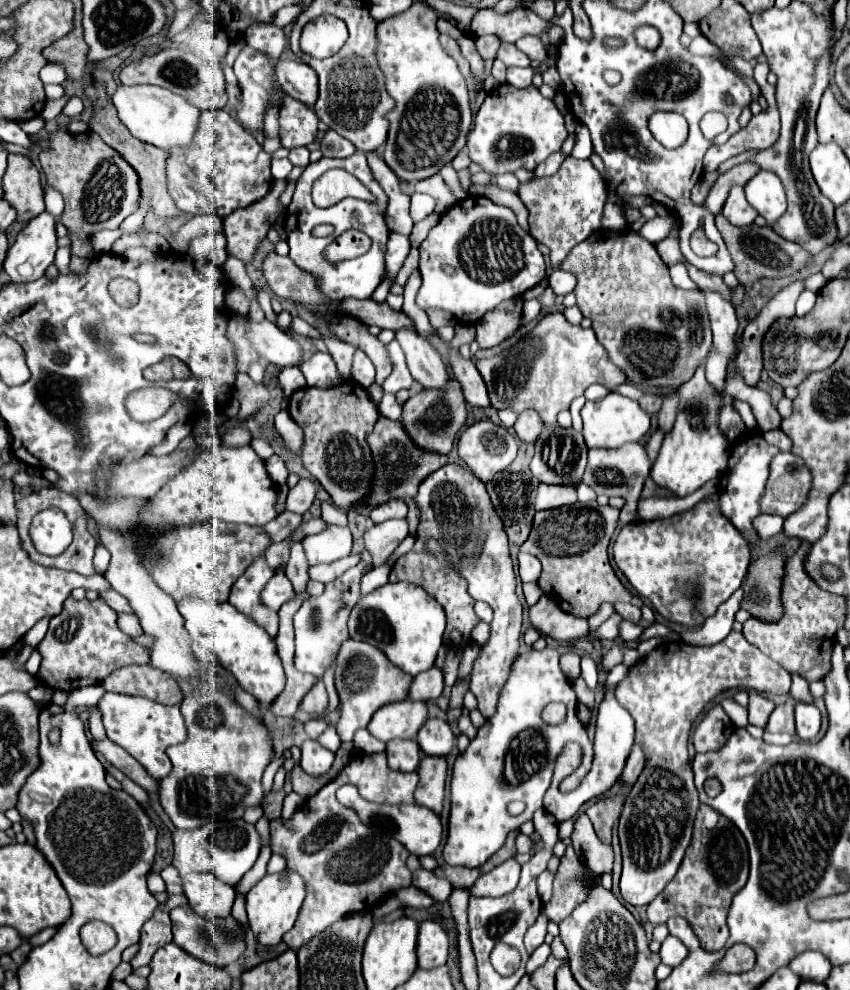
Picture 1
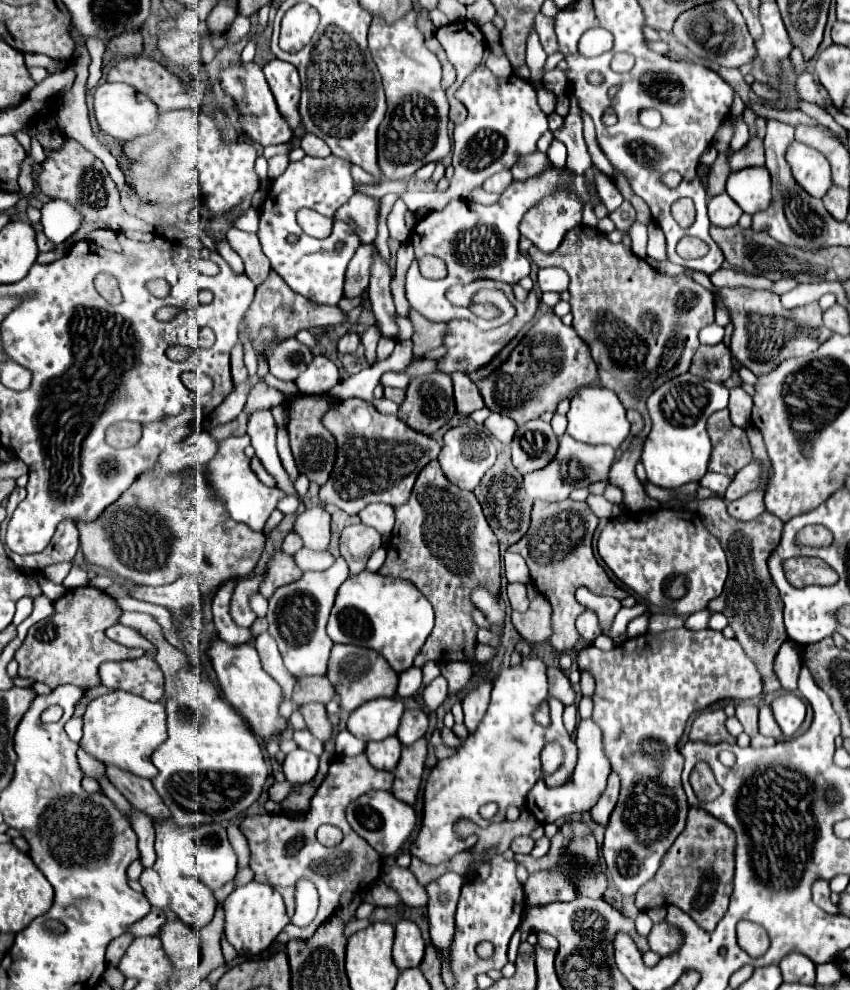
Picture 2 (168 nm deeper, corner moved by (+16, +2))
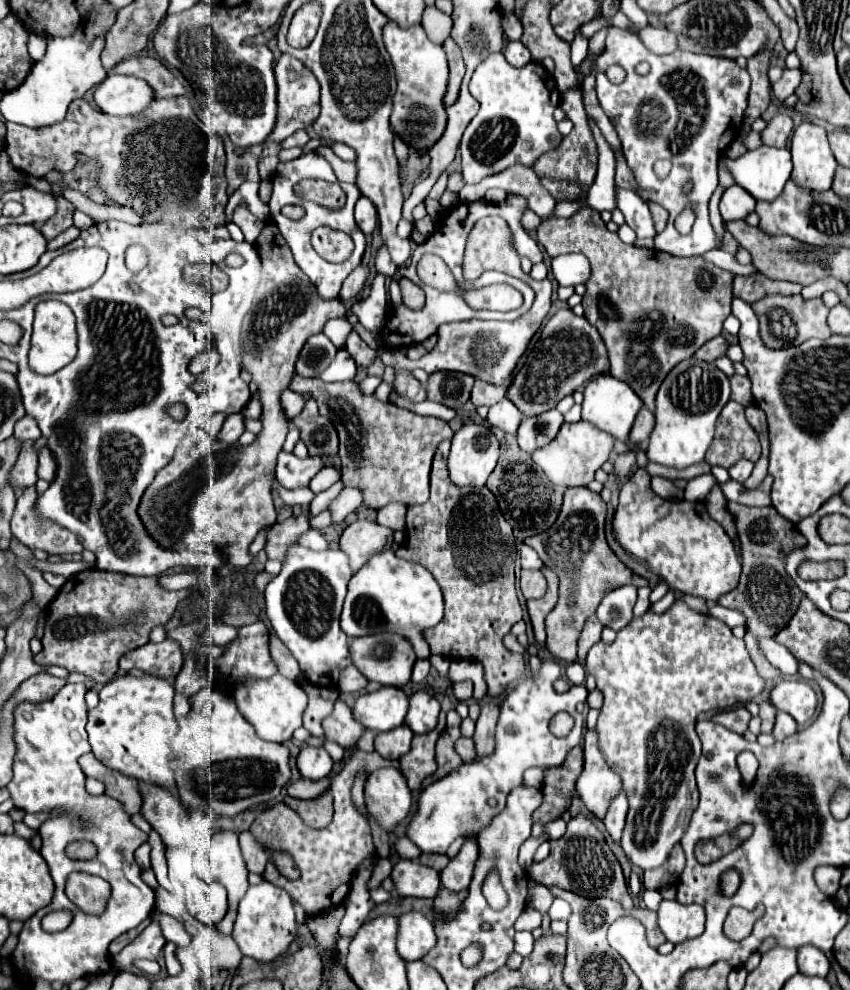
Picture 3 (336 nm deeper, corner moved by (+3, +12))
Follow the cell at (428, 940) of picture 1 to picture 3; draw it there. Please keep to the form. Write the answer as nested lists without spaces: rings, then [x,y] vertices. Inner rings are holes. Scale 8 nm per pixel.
[[[409,911],[399,917],[399,937],[397,951],[405,961],[423,959],[437,943],[435,927],[431,919],[427,919],[419,911]]]

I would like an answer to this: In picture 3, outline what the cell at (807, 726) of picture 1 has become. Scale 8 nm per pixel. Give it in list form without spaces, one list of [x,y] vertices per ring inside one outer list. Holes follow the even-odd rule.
[[[783,679],[771,691],[771,703],[777,709],[789,713],[799,725],[805,725],[817,709],[817,695],[807,681]]]

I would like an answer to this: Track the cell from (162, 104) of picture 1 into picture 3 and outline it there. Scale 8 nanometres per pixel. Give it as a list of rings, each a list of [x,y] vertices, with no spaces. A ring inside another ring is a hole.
[[[109,73],[95,91],[95,103],[99,105],[99,109],[115,117],[139,115],[149,107],[149,101],[153,99],[155,95],[149,83],[117,73]]]

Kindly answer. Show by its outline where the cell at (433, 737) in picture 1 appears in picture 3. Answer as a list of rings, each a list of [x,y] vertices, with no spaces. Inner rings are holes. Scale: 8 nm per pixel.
[[[417,691],[409,699],[409,713],[405,717],[405,725],[413,733],[429,733],[437,725],[437,715],[439,701],[425,691]]]

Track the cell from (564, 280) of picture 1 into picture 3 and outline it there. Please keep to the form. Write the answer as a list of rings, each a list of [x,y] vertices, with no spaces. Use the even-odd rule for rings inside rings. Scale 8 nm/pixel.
[[[561,255],[553,259],[551,271],[559,285],[579,285],[589,279],[589,261],[585,255]]]

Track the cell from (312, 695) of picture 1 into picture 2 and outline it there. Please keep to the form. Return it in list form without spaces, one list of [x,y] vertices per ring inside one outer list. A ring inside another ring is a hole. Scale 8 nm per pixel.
[[[306,703],[300,707],[304,719],[306,719],[306,727],[308,731],[318,737],[322,743],[326,743],[332,737],[332,723],[328,719],[326,707],[324,705],[316,705],[316,703]]]

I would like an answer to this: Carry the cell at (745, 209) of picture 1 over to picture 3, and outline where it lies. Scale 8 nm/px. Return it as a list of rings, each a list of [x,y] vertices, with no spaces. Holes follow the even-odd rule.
[[[731,185],[719,203],[719,211],[723,221],[735,221],[745,219],[749,213],[755,211],[755,199],[739,185]]]

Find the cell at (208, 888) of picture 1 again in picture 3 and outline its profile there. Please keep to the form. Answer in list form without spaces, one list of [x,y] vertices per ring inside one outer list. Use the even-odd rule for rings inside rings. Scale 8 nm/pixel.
[[[195,879],[185,889],[187,911],[201,923],[215,927],[227,913],[227,891],[221,883],[205,883]]]

